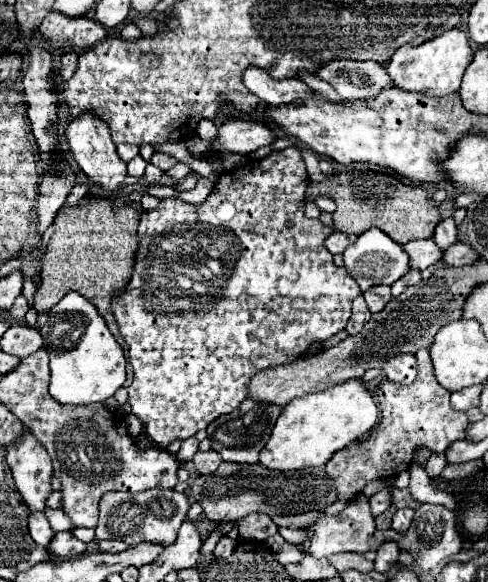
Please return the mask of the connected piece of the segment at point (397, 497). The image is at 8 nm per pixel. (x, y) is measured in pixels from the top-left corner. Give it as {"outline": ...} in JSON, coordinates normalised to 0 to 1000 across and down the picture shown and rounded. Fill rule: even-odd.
{"outline":[[[814,837],[801,840],[801,868],[809,868],[814,875],[822,875],[822,871],[846,871],[846,875],[855,875],[859,871],[859,864],[842,854],[838,840],[814,840]]]}

